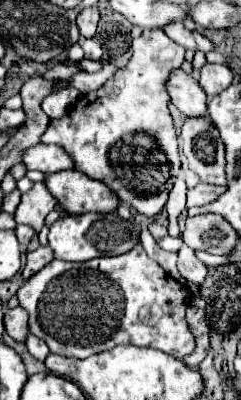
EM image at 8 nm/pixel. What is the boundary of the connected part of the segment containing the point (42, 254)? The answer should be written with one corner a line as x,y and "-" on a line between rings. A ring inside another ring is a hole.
38,247
36,251
28,253
26,267
24,267
24,271
22,271
24,279
30,279
38,269
42,269
44,265
48,265
52,259
54,259
54,251
52,251
50,247

